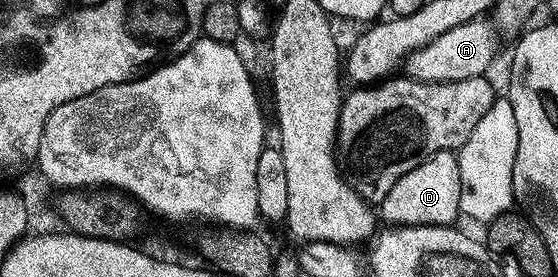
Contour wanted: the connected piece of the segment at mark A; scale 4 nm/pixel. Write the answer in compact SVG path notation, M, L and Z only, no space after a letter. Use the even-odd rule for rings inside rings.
M475 19L468 23L460 23L460 27L444 31L444 35L432 39L432 43L411 53L404 62L405 76L414 81L428 83L448 83L481 77L487 72L486 68L493 63L494 56L498 53L494 37L496 38L496 30L489 20Z

